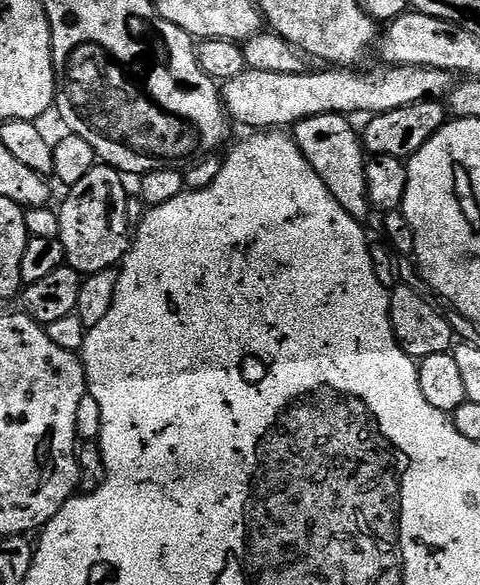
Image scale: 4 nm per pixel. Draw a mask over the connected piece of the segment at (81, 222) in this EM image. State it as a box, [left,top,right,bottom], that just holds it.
[57,165,132,275]

